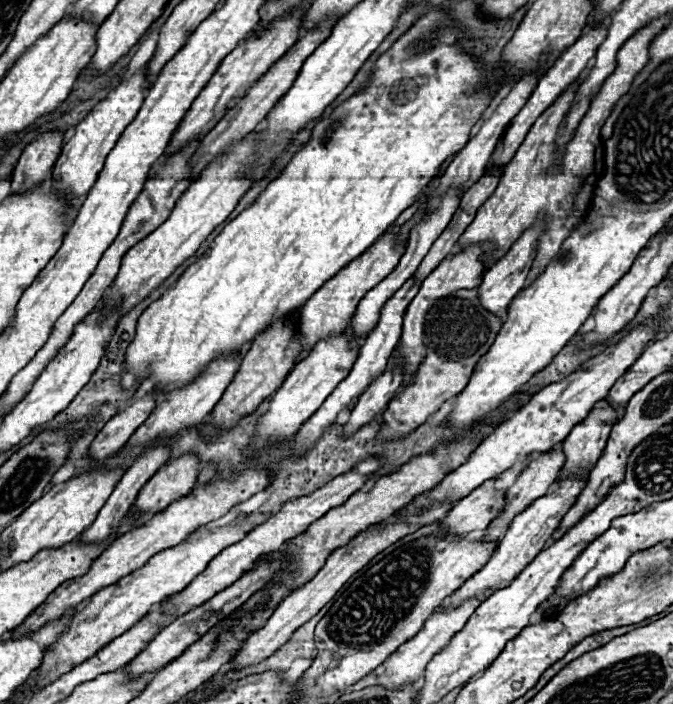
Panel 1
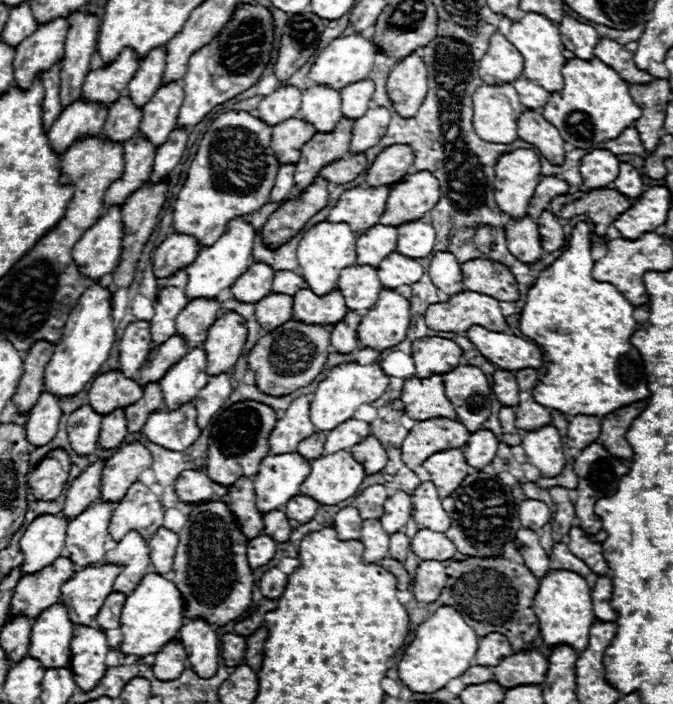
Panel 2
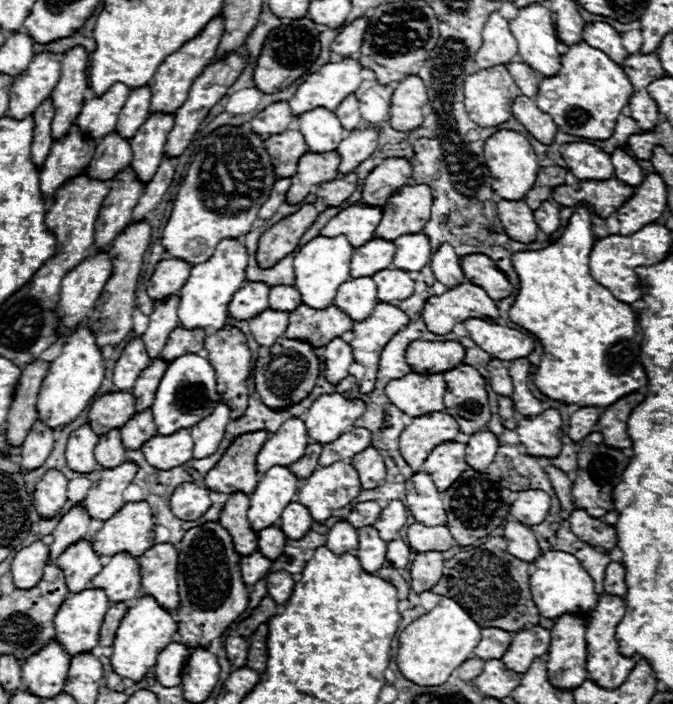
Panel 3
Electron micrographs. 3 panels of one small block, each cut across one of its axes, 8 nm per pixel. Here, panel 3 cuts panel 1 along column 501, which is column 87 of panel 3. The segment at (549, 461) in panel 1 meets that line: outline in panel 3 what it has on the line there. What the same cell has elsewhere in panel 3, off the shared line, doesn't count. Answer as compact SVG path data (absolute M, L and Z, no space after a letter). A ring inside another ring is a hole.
M78 504L68 514L60 518L60 524L56 526L50 542L50 560L54 562L62 552L66 552L68 546L76 544L78 540L88 536L88 524L90 516L88 512Z

